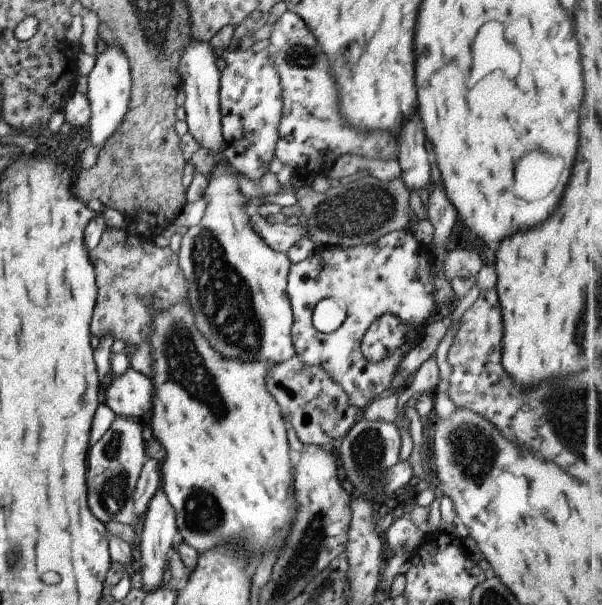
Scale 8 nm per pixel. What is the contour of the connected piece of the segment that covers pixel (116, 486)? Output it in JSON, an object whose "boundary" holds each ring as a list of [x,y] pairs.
{"boundary":[[[116,414],[110,429],[90,448],[88,454],[88,506],[100,522],[118,522],[139,529],[141,521],[136,514],[134,490],[147,460],[146,443],[139,420]]]}

